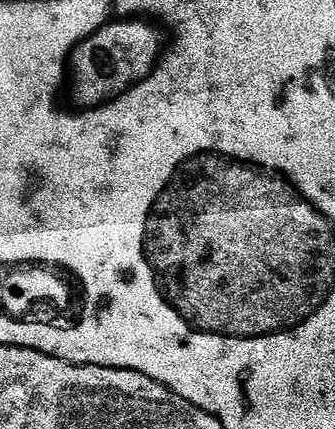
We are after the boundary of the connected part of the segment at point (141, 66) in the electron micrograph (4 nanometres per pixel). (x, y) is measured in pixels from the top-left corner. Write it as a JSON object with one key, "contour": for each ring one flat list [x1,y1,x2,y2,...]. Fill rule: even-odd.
{"contour":[[119,20,123,22,108,21,96,34,90,34,81,44,77,44,72,50,69,59,69,86,71,82,71,98,76,102,76,107,83,110,93,110,97,106,103,106,106,102,119,98,125,91,136,86,138,82,144,82,152,74,159,64,161,46,159,50,159,34,150,21,147,20]]}

